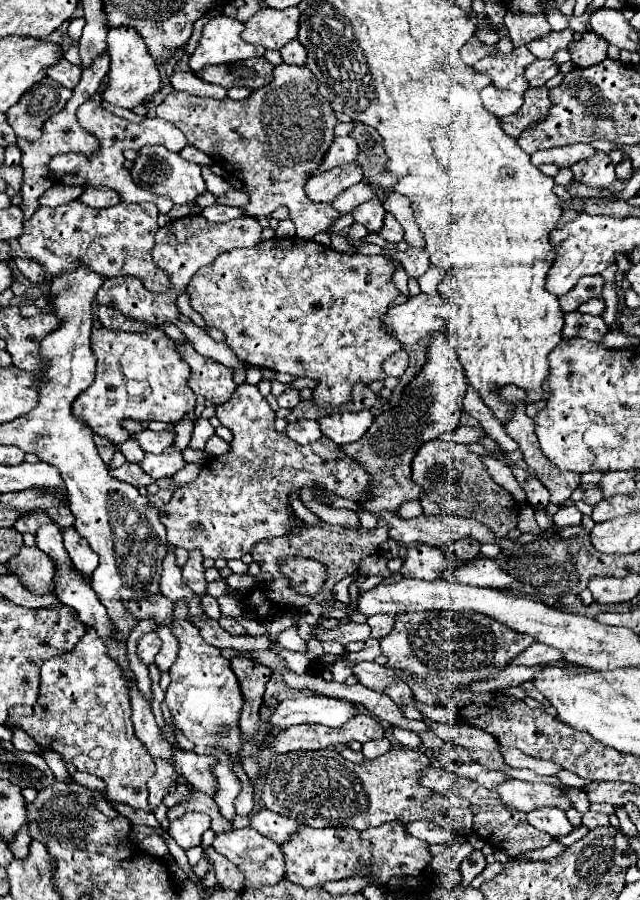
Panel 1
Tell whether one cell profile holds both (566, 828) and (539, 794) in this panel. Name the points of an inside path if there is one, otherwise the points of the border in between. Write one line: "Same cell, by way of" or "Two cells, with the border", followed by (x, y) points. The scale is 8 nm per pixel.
Two cells, with the border (527, 814), (529, 814), (531, 811), (534, 811), (535, 809), (540, 808), (559, 808), (566, 812)

